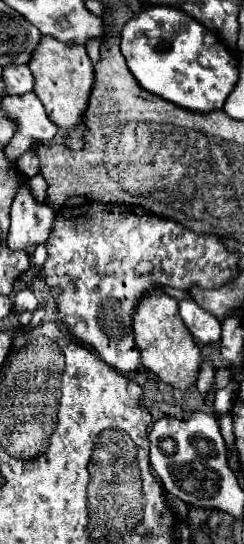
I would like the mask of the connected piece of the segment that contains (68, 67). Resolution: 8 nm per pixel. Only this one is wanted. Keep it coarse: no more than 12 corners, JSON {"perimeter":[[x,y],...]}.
{"perimeter":[[43,35],[29,69],[49,119],[73,129],[93,63],[83,45]]}

